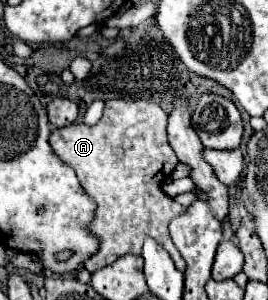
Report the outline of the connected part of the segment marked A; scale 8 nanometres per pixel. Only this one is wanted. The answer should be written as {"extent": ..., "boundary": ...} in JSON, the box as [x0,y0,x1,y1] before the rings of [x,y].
{"extent":[49,99,185,273],"boundary":[[[111,99],[107,101],[99,123],[73,123],[51,133],[49,143],[53,151],[77,171],[81,185],[97,203],[93,233],[99,237],[101,245],[97,255],[85,261],[87,271],[93,273],[121,255],[141,253],[145,237],[153,237],[161,247],[165,247],[179,271],[185,269],[185,261],[167,231],[169,221],[183,213],[185,207],[161,191],[161,171],[163,179],[167,179],[179,163],[177,155],[169,147],[165,127],[167,113],[157,103]]]}

